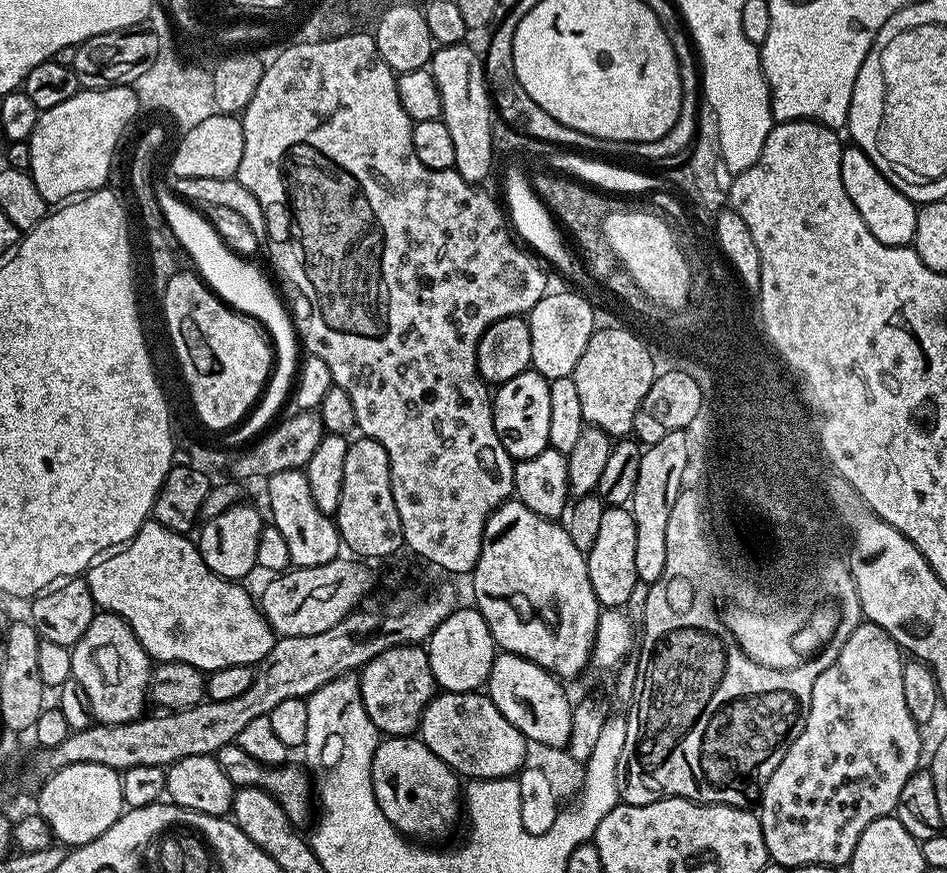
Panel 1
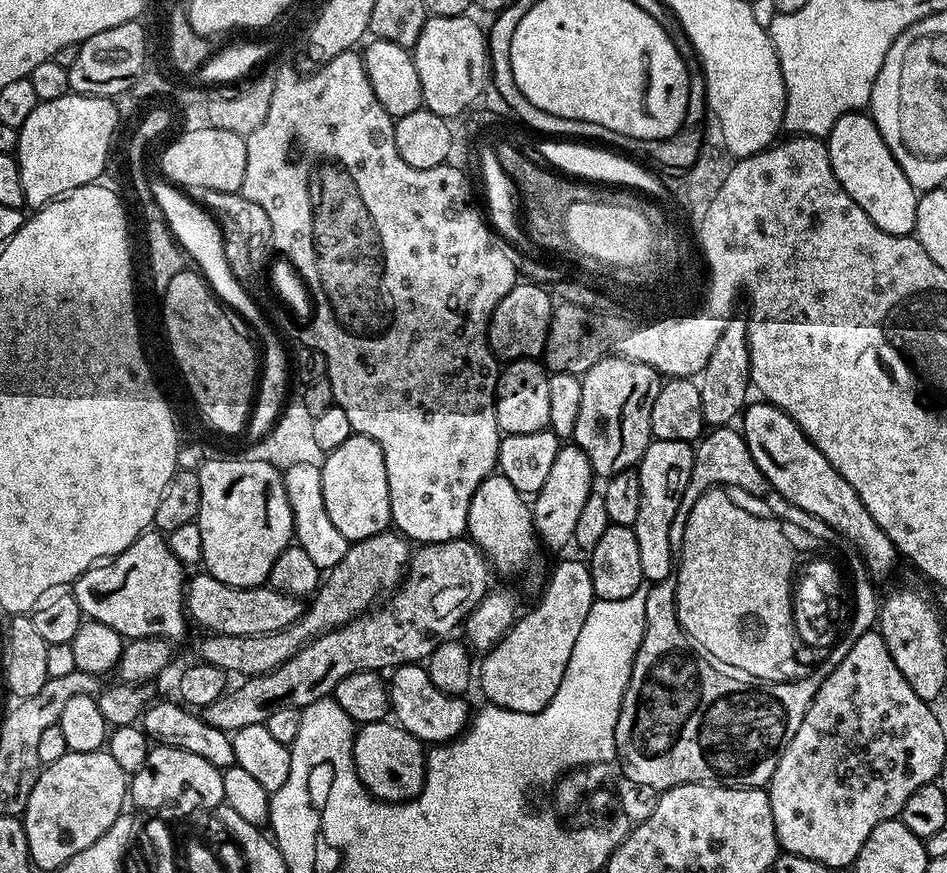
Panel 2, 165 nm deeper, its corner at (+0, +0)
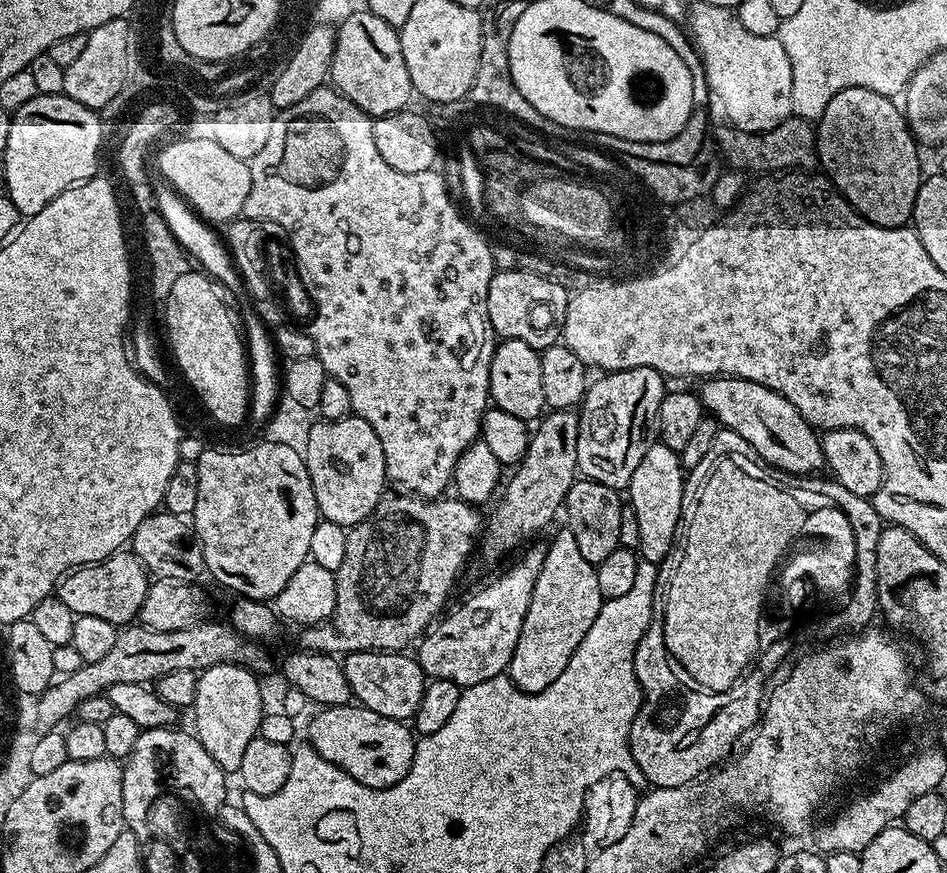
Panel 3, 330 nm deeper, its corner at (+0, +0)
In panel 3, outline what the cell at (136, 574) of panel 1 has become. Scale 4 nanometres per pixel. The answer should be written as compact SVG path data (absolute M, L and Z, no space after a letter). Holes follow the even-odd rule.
M121 550L97 564L74 568L58 585L58 595L77 616L106 618L117 626L128 626L140 615L142 600L150 583L149 573L131 551Z

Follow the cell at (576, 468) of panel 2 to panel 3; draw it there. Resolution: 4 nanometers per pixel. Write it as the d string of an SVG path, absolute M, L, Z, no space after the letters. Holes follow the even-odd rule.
M529 543L525 547L529 548L497 580L490 581L485 588L480 588L473 596L466 597L452 613L449 611L443 618L437 619L420 637L414 648L414 658L420 664L425 677L449 680L463 690L478 682L486 682L486 678L507 673L508 663L514 654L514 646L518 646L518 634L522 634L526 610L530 610L530 594L534 594L534 582L538 582L538 574L542 574L542 566L546 562L547 547L543 543L541 545L536 543Z

